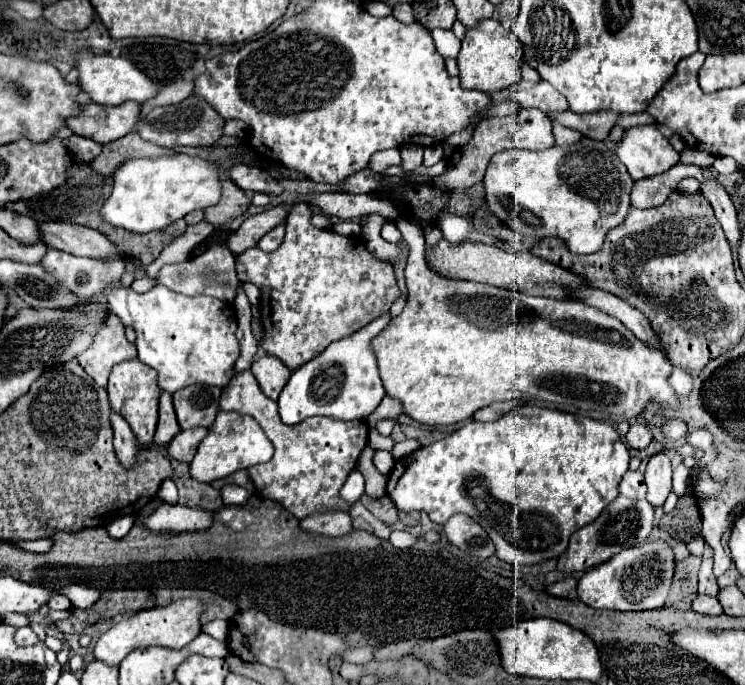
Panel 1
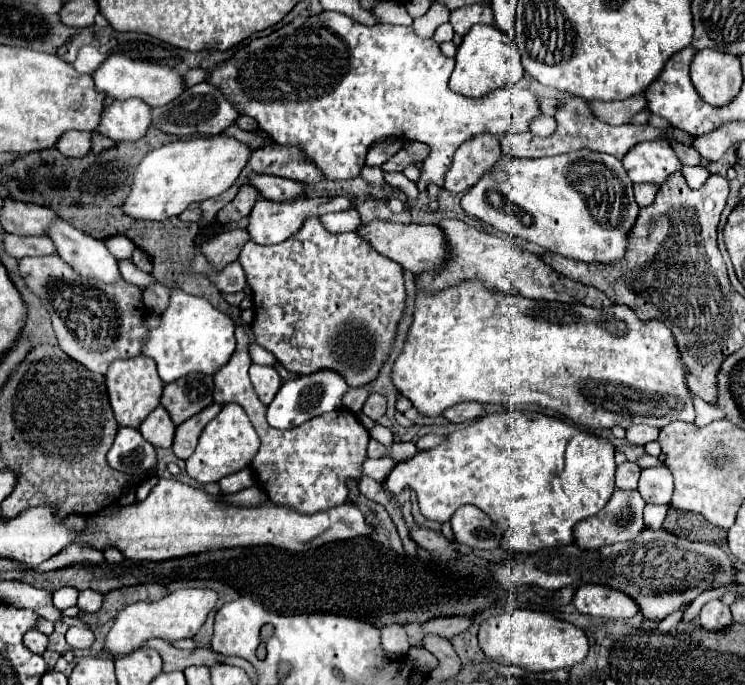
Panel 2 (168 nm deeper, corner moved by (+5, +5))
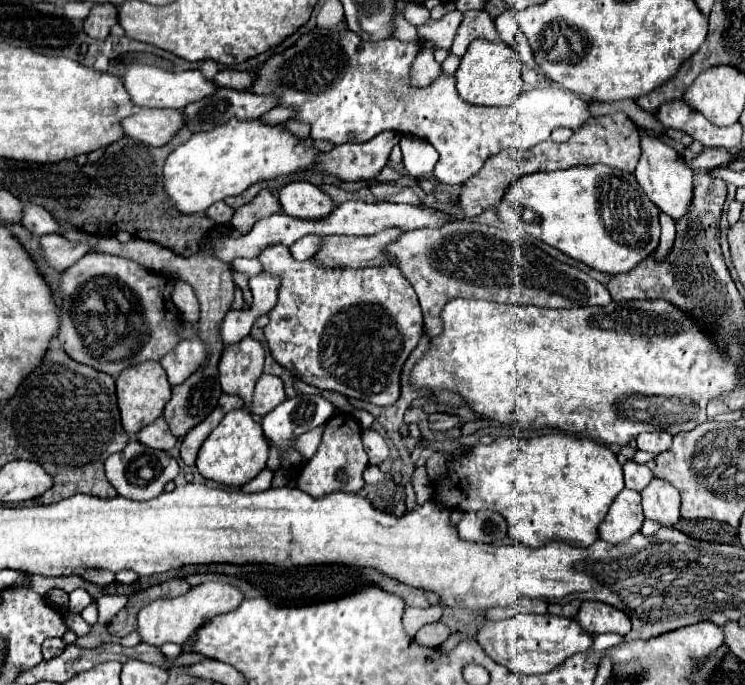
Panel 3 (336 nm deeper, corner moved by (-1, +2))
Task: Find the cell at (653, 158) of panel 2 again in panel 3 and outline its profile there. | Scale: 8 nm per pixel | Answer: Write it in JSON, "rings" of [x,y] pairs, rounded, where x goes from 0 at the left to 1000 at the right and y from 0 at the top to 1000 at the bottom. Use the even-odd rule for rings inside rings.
{"rings":[[[863,196],[860,216],[863,216],[863,225],[852,245],[852,260],[855,260],[858,272],[866,277],[866,283],[871,286],[871,292],[879,301],[885,301],[890,309],[895,309],[903,321],[911,321],[914,315],[922,312],[922,304],[928,295],[930,248],[925,248],[925,242],[919,242],[919,236],[909,236],[909,231],[911,231],[909,219],[903,219],[901,213],[890,210],[882,201]]]}

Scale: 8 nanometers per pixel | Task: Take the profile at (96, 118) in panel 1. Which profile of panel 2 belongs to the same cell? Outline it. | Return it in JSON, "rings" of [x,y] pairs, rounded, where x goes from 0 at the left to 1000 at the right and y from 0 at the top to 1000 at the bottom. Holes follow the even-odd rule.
{"rings":[[[170,145],[141,156],[130,191],[152,206],[184,206],[197,194],[200,182],[203,156],[189,145]]]}

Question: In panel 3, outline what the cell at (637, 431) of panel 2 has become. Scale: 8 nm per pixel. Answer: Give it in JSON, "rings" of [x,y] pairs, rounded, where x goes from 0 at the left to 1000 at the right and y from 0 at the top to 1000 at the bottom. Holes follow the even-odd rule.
{"rings":[[[863,631],[855,636],[855,657],[887,663],[901,651],[901,634],[895,631]]]}

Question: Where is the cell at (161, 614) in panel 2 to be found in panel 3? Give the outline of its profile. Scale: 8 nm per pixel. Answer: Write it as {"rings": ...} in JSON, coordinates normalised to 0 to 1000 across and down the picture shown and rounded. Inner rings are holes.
{"rings":[[[272,850],[262,858],[256,858],[251,867],[227,873],[227,876],[208,876],[200,885],[195,885],[184,896],[184,926],[189,928],[189,937],[219,943],[224,937],[248,940],[275,908],[289,902],[291,896],[305,896],[315,891],[326,876],[326,867],[302,850]]]}

